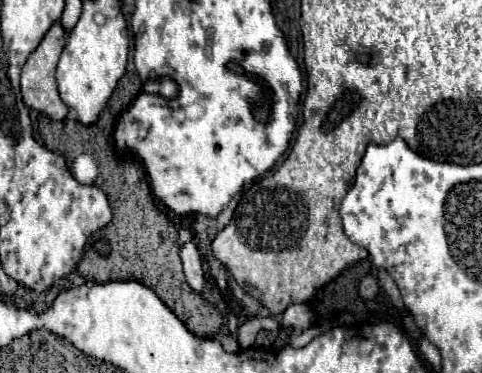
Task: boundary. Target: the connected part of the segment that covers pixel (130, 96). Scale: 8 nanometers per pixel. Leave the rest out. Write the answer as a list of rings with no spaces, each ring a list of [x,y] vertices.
[[[126,73],[116,91],[112,93],[106,111],[100,115],[100,119],[84,127],[76,121],[74,115],[68,115],[64,121],[52,121],[48,117],[42,117],[38,123],[40,143],[66,159],[68,167],[74,163],[74,159],[82,153],[88,153],[94,157],[98,165],[98,179],[96,185],[108,195],[110,207],[112,207],[112,223],[104,229],[92,233],[88,239],[88,245],[84,247],[84,257],[78,263],[78,273],[94,283],[108,283],[108,281],[138,281],[152,289],[160,301],[172,309],[172,313],[188,327],[190,333],[196,337],[214,337],[220,333],[222,327],[222,315],[220,311],[208,303],[204,297],[194,293],[188,283],[184,281],[182,265],[180,265],[180,245],[178,245],[178,233],[172,221],[162,215],[152,201],[150,185],[146,181],[146,173],[138,163],[124,161],[112,151],[112,133],[114,125],[118,121],[118,115],[132,105],[134,97],[140,93],[142,81],[138,75]]]

